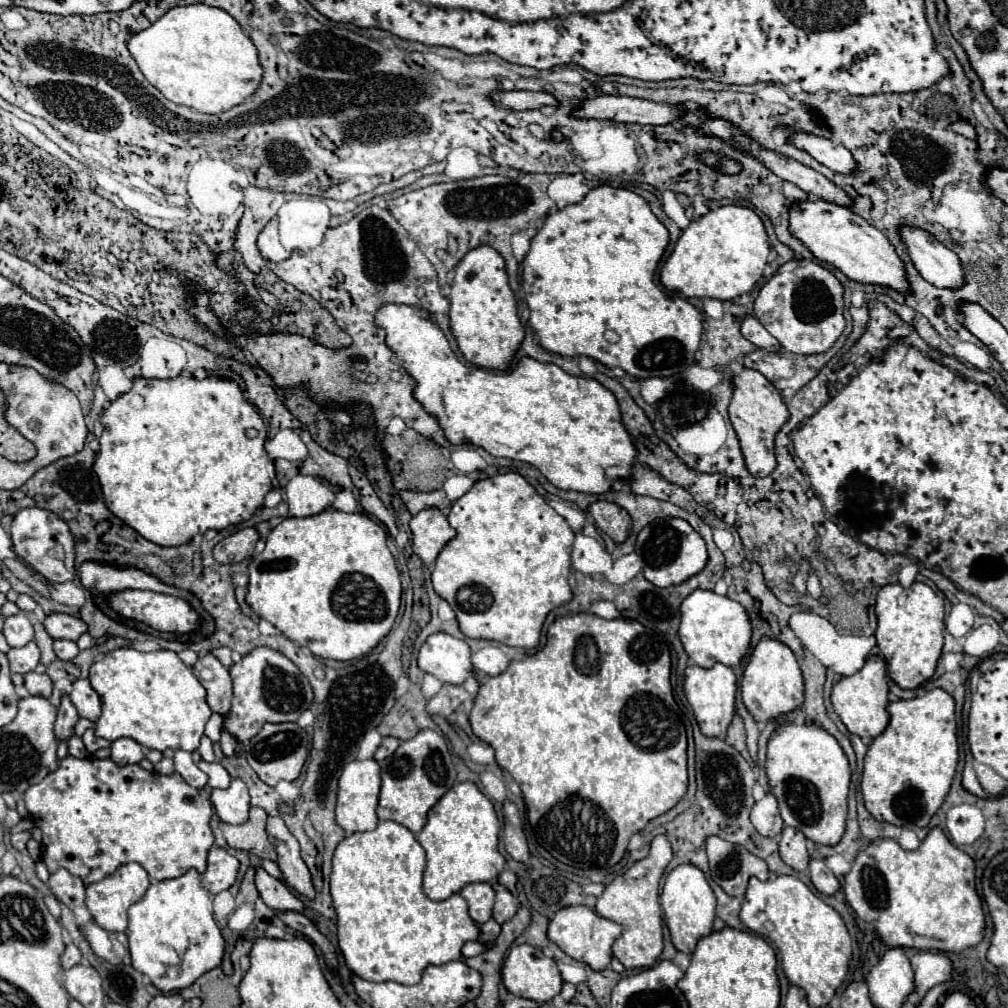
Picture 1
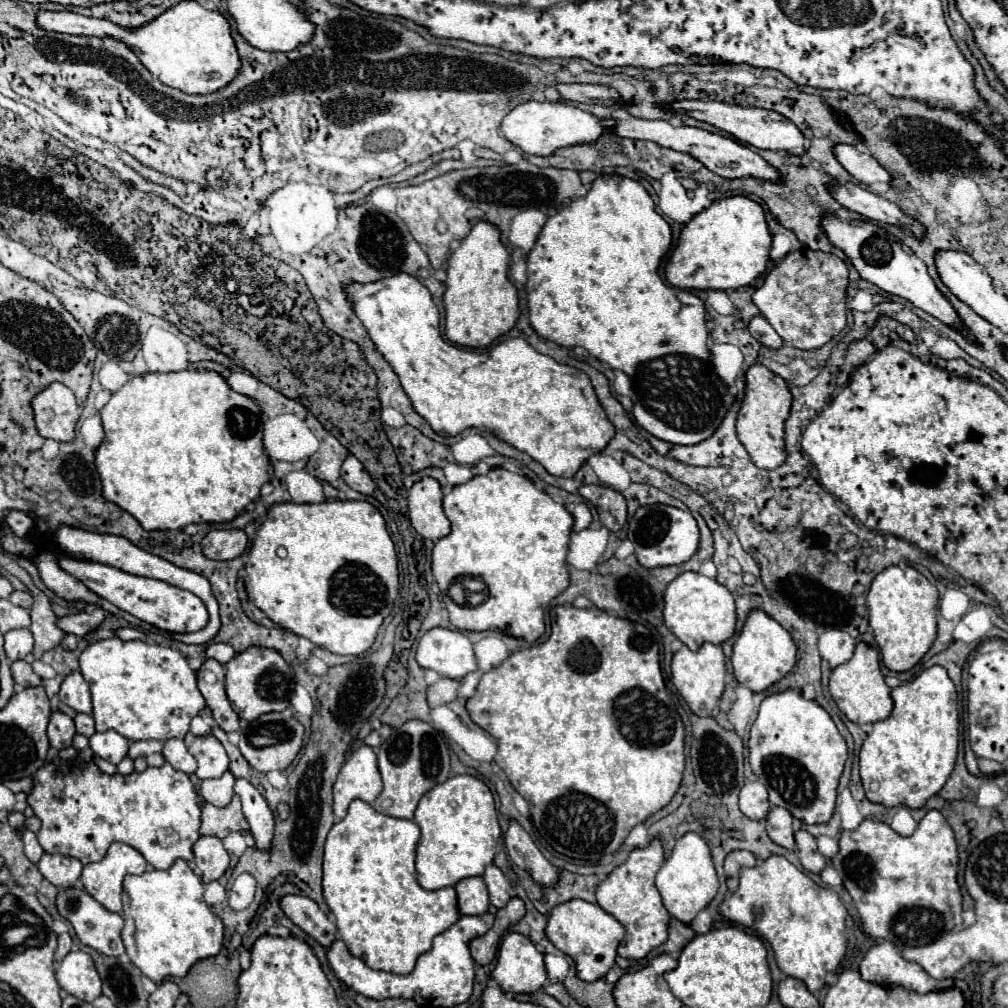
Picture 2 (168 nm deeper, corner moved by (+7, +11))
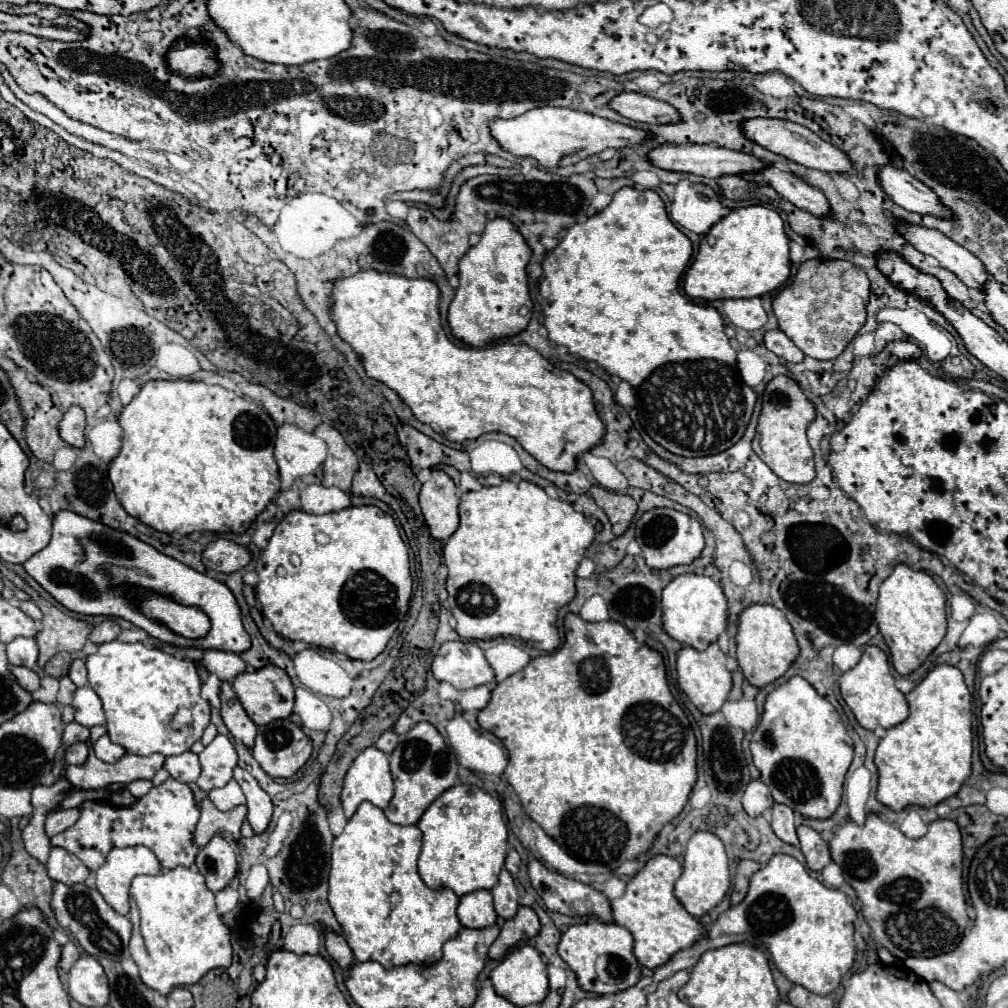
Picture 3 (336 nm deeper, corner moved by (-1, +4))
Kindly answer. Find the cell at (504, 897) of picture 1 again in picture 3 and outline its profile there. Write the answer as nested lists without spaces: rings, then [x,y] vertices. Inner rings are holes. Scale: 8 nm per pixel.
[[[502,868],[498,884],[490,890],[494,896],[494,906],[498,916],[512,918],[518,910],[518,890],[514,886],[514,880],[506,868]]]

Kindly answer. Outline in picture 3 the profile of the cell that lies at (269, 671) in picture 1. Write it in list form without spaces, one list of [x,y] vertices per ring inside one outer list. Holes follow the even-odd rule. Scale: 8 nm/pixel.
[[[266,664],[266,666],[258,668],[258,670],[254,670],[254,672],[242,672],[232,682],[232,688],[234,688],[240,704],[244,706],[246,714],[252,718],[252,722],[256,726],[264,726],[264,724],[270,724],[274,720],[288,718],[292,714],[294,686],[290,682],[290,676],[278,666]]]

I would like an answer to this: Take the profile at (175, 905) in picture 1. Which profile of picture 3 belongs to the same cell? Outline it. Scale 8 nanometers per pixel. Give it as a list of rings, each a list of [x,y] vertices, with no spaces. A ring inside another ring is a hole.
[[[176,866],[156,876],[136,876],[129,894],[133,927],[128,950],[148,988],[166,996],[176,986],[196,984],[212,968],[230,966],[232,933],[220,920],[214,894],[206,888],[200,872]]]

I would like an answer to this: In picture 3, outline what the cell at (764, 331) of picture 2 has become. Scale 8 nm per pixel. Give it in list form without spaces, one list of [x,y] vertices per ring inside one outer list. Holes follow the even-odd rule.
[[[768,330],[764,334],[764,344],[768,350],[772,350],[778,358],[786,362],[802,362],[804,354],[796,348],[796,344],[782,332],[782,330]]]

